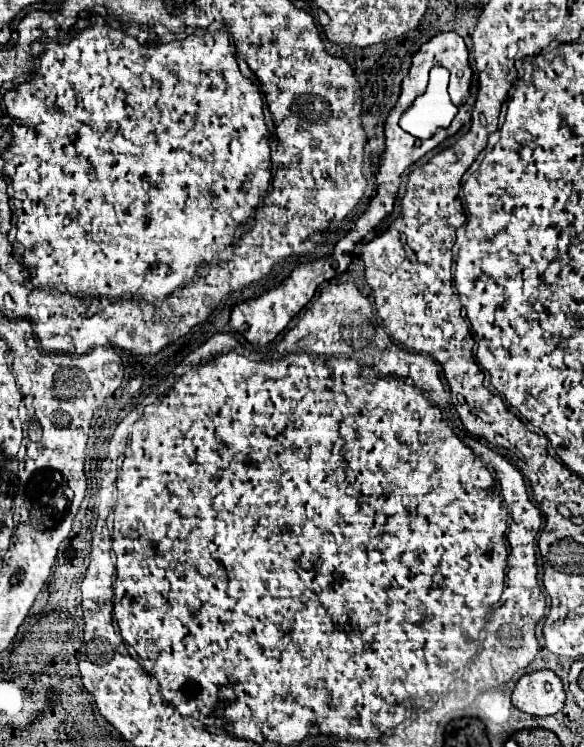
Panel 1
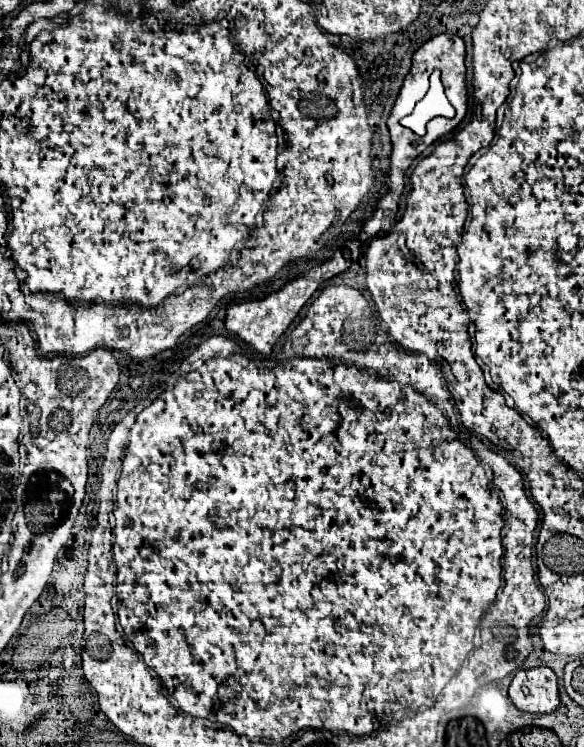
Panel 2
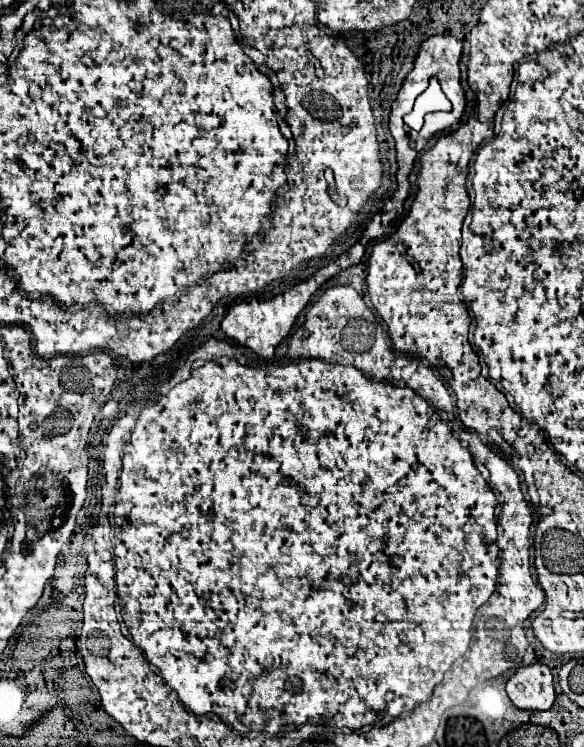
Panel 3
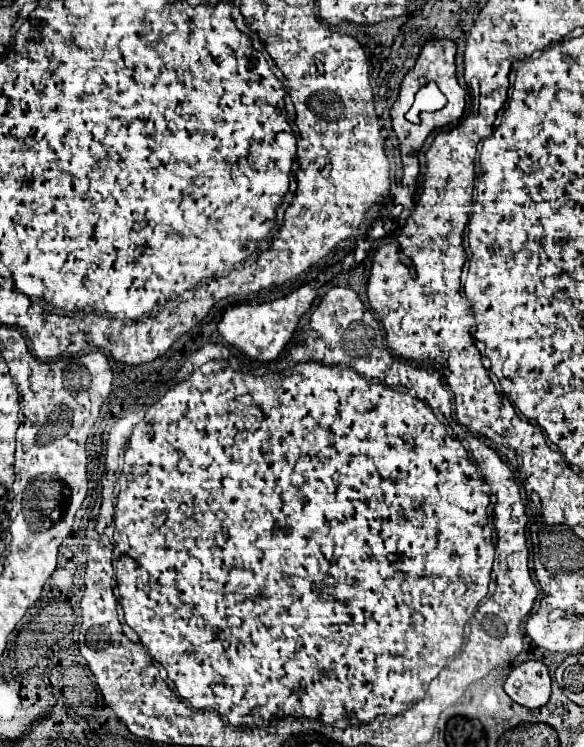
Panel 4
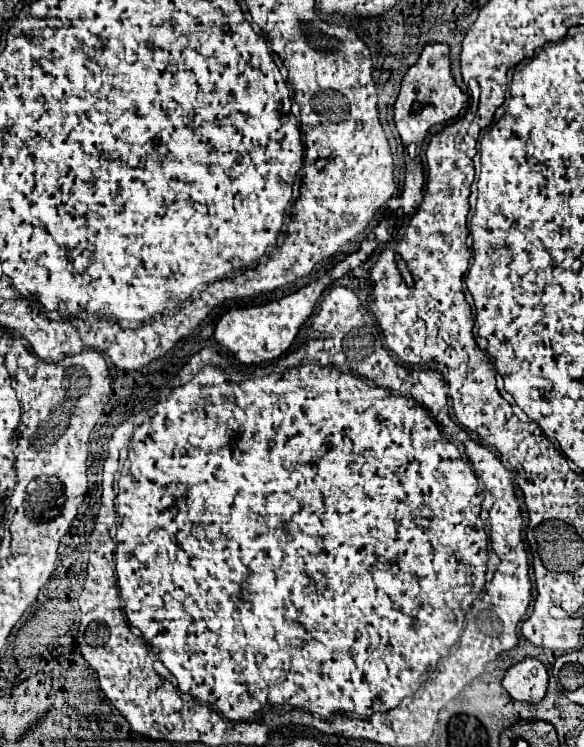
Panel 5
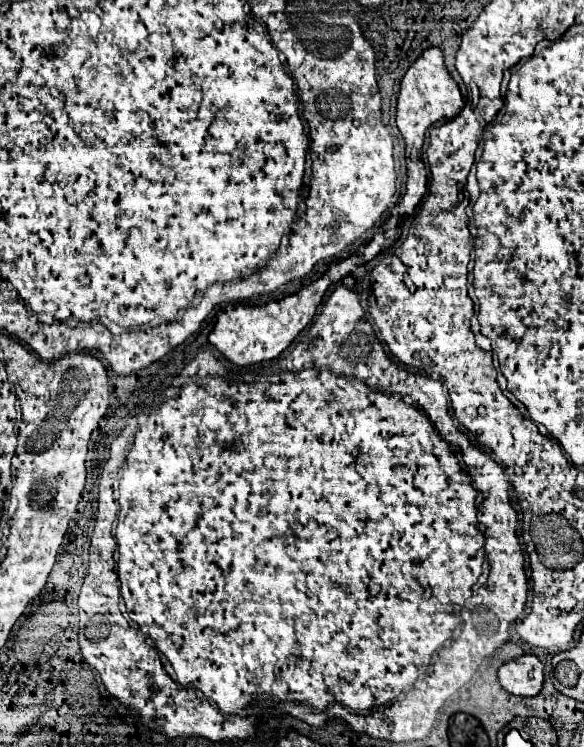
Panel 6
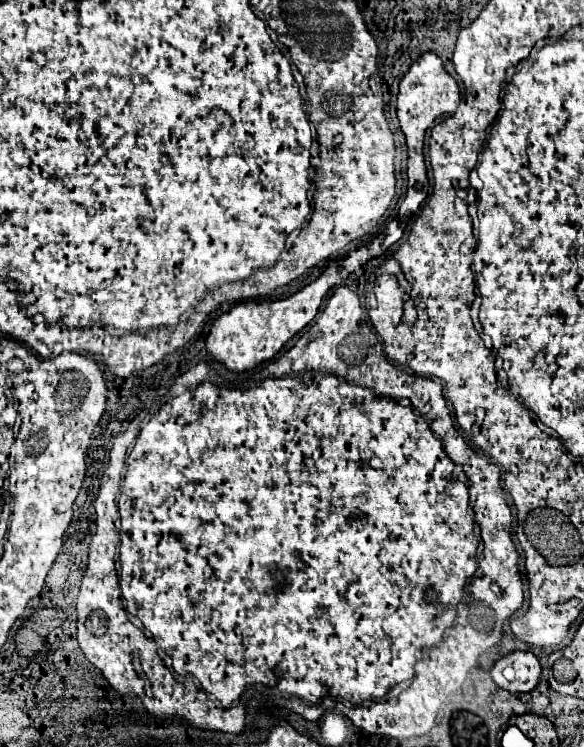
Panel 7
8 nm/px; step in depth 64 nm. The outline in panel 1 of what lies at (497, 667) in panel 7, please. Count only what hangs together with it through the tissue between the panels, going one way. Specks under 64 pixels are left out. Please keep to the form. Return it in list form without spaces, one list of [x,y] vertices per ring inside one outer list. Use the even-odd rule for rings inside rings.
[[[536,670],[524,674],[512,692],[512,704],[528,714],[556,714],[564,706],[564,688],[552,670]]]

